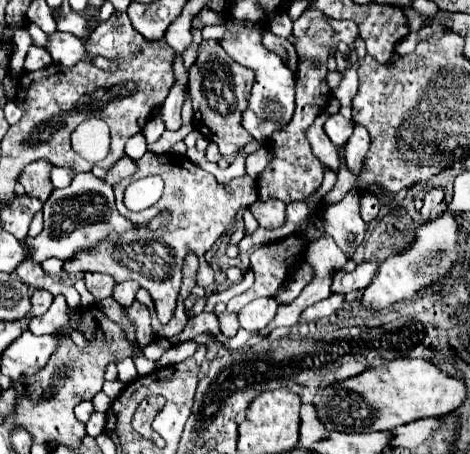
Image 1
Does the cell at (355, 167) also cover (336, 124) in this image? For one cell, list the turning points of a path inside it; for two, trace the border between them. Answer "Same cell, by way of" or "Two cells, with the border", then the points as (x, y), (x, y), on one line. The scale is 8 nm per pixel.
Two cells, with the border (342, 148), (342, 146), (345, 146), (345, 143), (347, 143), (347, 141), (351, 138), (355, 125)

